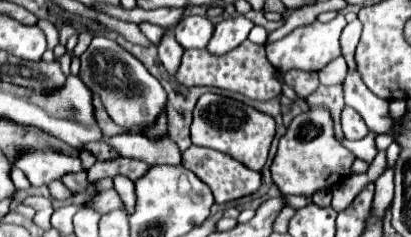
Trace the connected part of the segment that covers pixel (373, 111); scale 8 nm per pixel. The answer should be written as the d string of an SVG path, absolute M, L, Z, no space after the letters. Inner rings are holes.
M357 68L347 70L347 78L343 80L343 96L345 104L359 112L371 132L389 132L395 120L391 120L387 114L387 102L369 92L365 82L361 82L361 76L357 74Z

